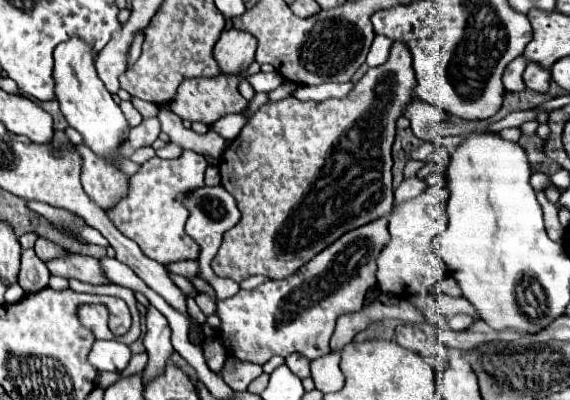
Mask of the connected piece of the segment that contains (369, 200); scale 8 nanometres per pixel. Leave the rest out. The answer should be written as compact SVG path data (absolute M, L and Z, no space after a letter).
M395 42L389 60L383 66L369 68L347 98L325 102L285 98L251 112L241 134L225 148L219 160L221 184L235 198L241 210L241 222L223 236L223 244L211 262L215 276L235 282L255 274L273 280L287 278L345 232L377 218L387 218L393 210L391 144L395 122L413 98L413 88L411 54L407 46Z

